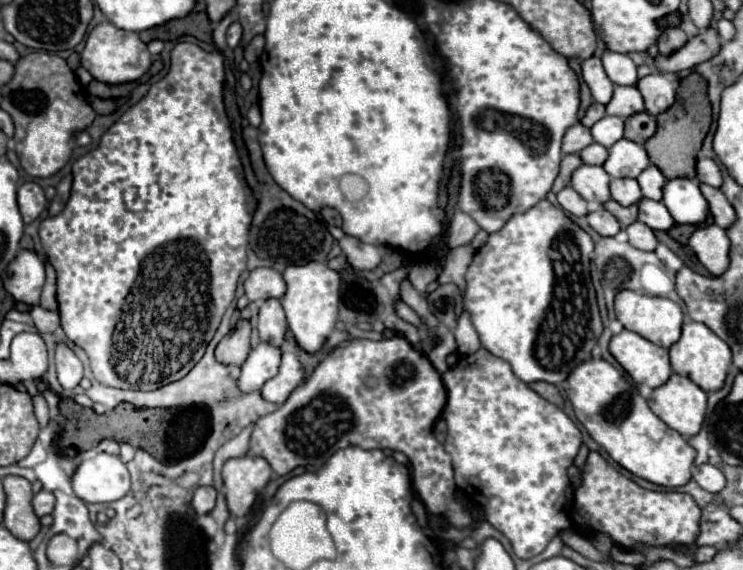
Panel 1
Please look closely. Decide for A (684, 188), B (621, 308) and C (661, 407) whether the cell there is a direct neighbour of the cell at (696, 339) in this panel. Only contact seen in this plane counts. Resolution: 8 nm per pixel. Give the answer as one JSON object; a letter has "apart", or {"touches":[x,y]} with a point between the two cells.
{"A":"apart","B":{"touches":[679,338]},"C":{"touches":[692,381]}}

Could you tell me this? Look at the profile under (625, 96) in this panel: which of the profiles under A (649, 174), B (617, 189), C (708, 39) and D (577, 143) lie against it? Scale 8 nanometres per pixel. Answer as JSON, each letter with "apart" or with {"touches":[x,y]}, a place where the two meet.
{"A":"apart","B":"apart","C":"apart","D":"apart"}

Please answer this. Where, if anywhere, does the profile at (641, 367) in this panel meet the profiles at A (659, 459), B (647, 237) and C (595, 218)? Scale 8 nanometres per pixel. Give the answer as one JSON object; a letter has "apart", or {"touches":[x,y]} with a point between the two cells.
{"A":{"touches":[631,381]},"B":"apart","C":"apart"}

